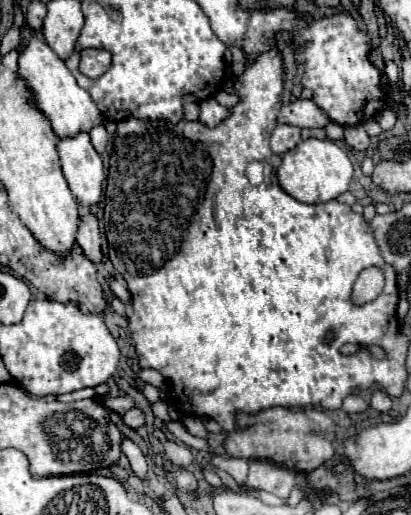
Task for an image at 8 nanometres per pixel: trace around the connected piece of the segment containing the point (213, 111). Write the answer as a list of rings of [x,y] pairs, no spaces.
[[[208,99],[200,103],[200,123],[206,127],[220,125],[226,117],[230,117],[230,109],[222,107],[216,99]]]

